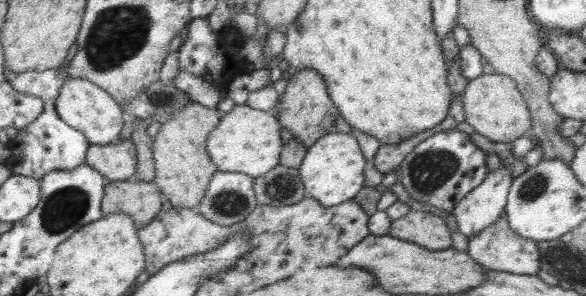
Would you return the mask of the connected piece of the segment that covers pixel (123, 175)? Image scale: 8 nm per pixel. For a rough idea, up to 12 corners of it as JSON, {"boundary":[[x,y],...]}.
{"boundary":[[131,140],[91,144],[85,163],[107,180],[133,179]]}

